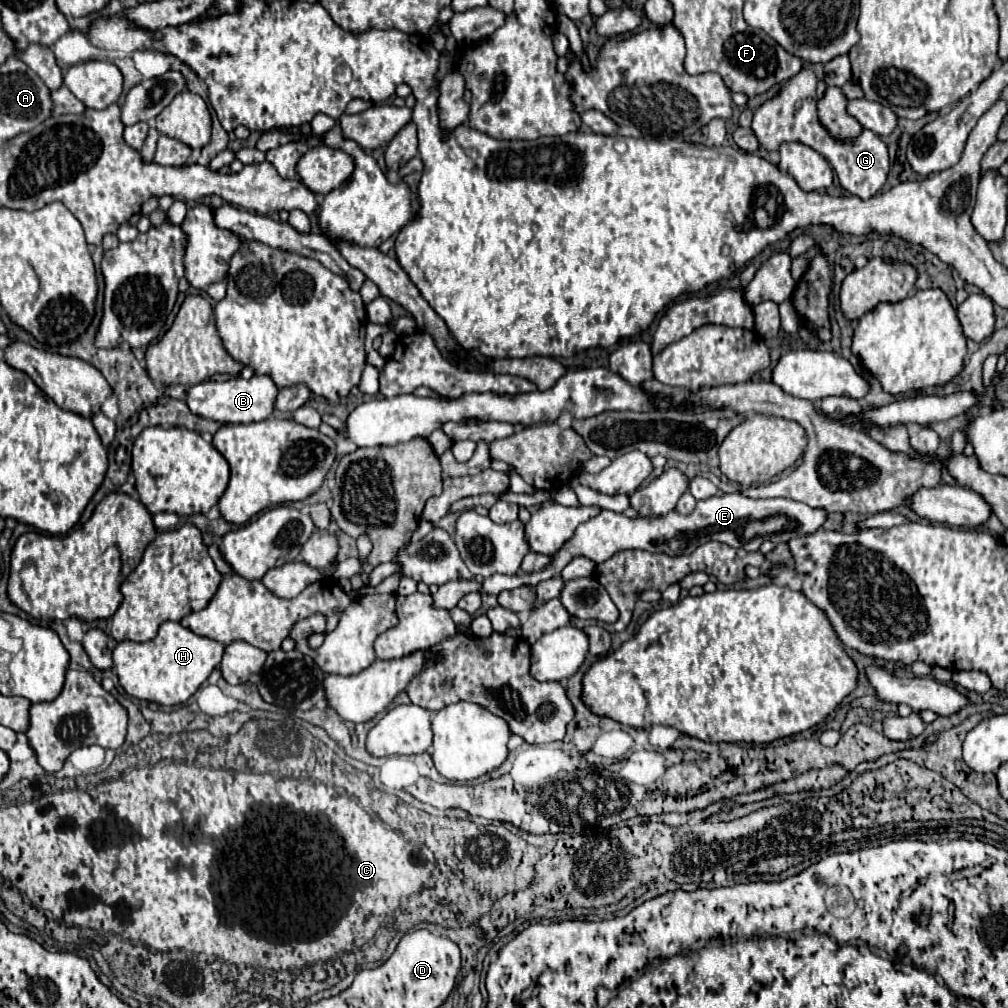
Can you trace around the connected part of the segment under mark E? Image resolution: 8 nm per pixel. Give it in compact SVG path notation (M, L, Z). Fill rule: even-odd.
M739 492L735 494L725 494L725 496L713 496L709 500L701 500L697 502L697 508L683 516L679 512L669 512L667 516L661 518L643 518L637 516L635 520L623 516L623 514L615 514L611 510L601 510L599 516L583 522L575 536L553 556L555 564L551 564L551 568L545 568L543 572L533 572L533 574L515 574L515 576L505 576L505 574L493 574L489 578L483 578L483 592L485 594L499 594L503 590L513 590L519 588L521 584L537 584L541 580L549 580L555 574L559 574L563 570L563 566L567 562L571 562L575 556L587 556L589 560L593 560L595 564L605 562L607 558L611 558L615 552L619 550L629 550L629 548L639 548L639 550L649 550L649 552L667 552L669 556L681 556L681 554L691 554L699 544L705 544L709 540L719 540L725 544L731 544L735 548L745 548L745 550L759 550L763 540L771 540L775 544L781 542L789 542L791 538L799 538L799 536L807 536L817 532L827 520L827 512L823 508L813 508L805 502L797 502L791 498L765 498L765 500L753 500L753 498L745 498ZM779 516L783 518L783 526L779 532L773 534L757 534L751 540L745 540L743 532L747 522L763 522L767 518Z

